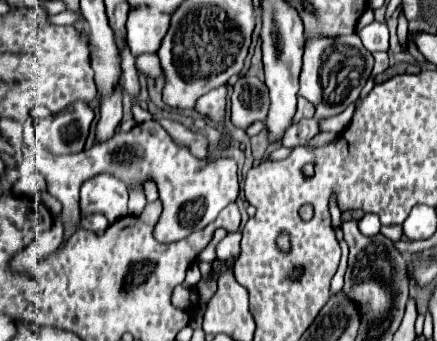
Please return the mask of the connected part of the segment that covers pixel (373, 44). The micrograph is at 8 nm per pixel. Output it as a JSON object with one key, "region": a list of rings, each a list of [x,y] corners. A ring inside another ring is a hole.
{"region":[[[372,22],[372,24],[368,24],[366,28],[362,28],[362,30],[358,32],[358,36],[362,38],[362,44],[364,44],[370,52],[388,50],[388,28],[386,28],[386,24]]]}

